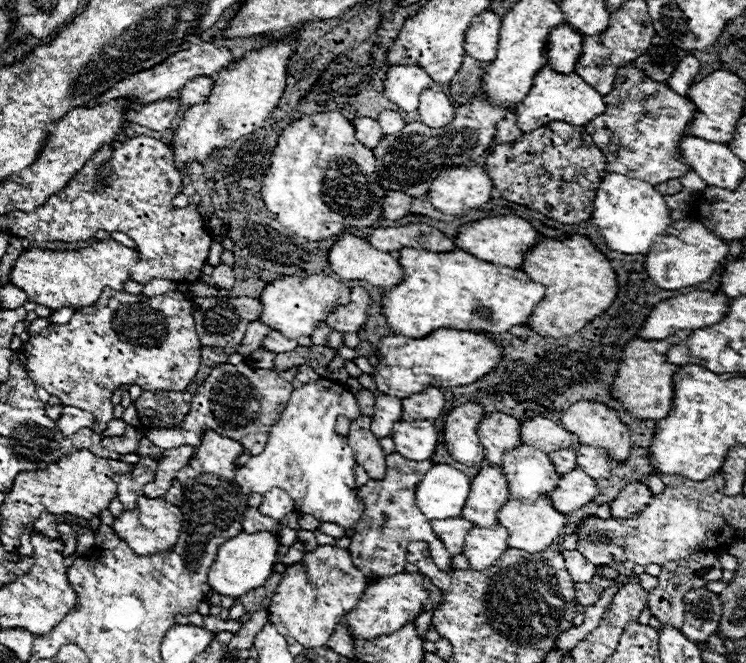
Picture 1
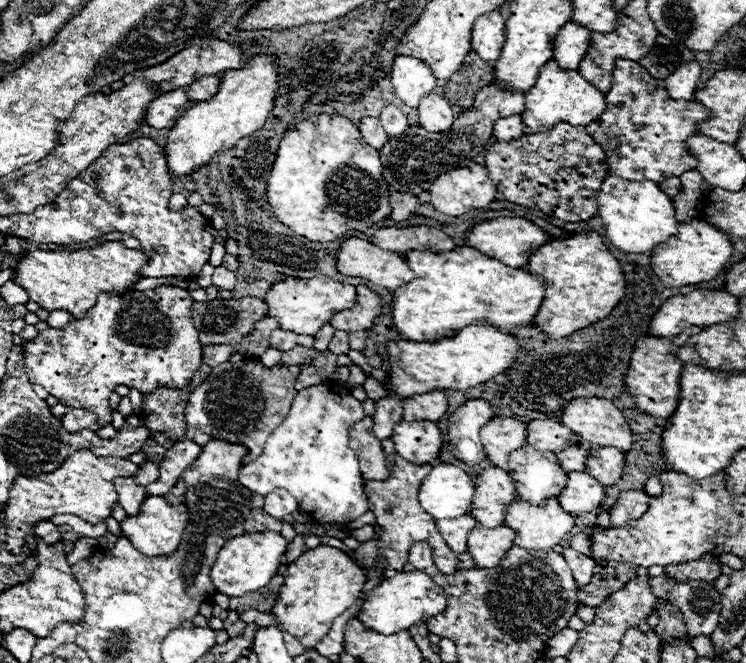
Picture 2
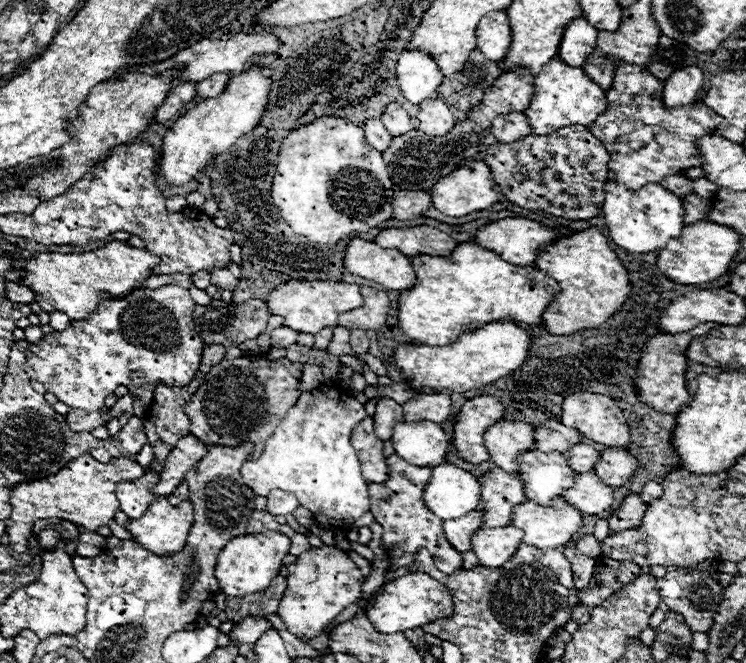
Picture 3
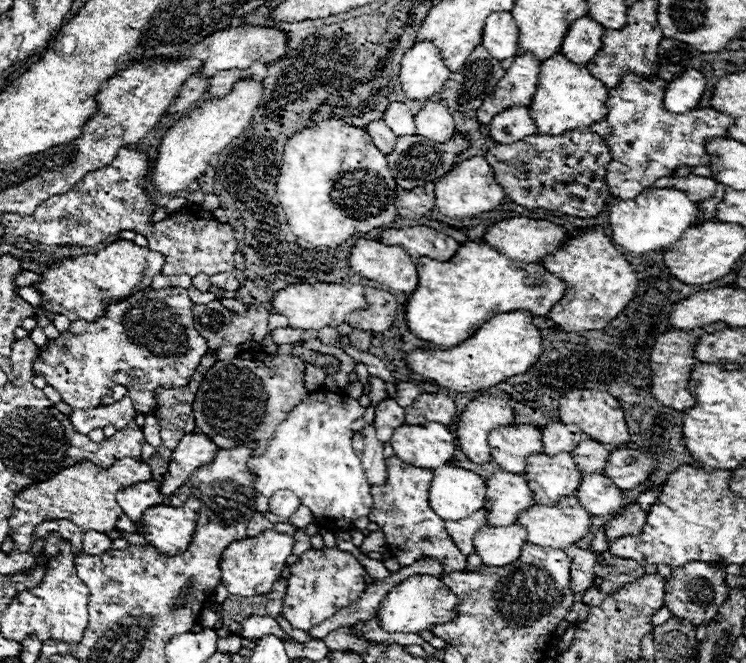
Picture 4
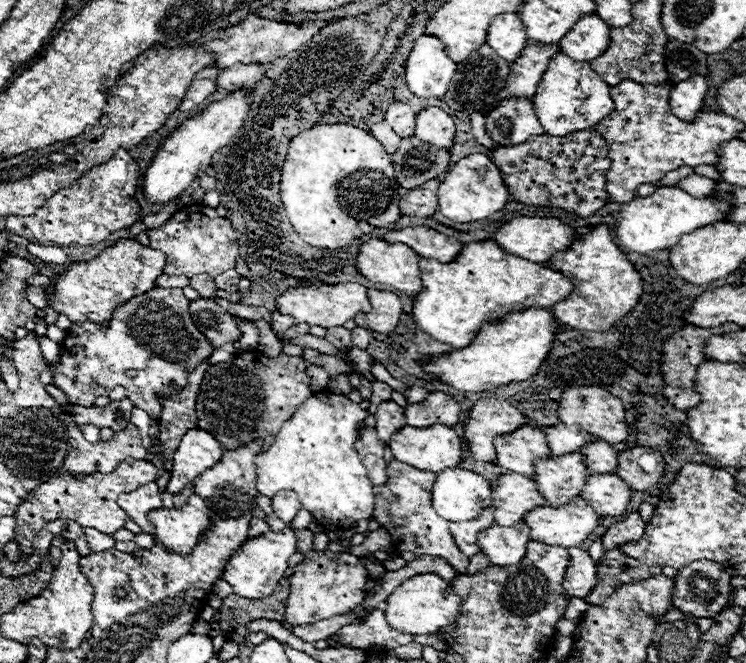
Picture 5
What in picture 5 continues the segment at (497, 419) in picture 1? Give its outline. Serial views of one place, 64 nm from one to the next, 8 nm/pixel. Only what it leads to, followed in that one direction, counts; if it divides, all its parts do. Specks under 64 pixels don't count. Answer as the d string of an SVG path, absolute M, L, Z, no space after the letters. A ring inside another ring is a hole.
M518 428L510 436L500 436L494 442L498 452L498 464L508 472L534 474L536 458L556 458L546 442L546 436L538 428Z

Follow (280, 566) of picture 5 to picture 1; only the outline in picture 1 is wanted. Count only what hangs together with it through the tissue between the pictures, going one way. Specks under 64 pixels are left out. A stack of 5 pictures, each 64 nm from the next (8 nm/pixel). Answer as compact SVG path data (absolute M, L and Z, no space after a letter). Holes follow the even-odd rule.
M242 532L242 536L234 536L234 540L226 540L226 544L222 544L222 548L218 548L218 556L208 572L212 590L222 596L238 598L244 592L250 592L250 590L262 586L274 572L276 554L278 554L280 546L282 546L280 538L276 538L270 532L254 532L254 534Z

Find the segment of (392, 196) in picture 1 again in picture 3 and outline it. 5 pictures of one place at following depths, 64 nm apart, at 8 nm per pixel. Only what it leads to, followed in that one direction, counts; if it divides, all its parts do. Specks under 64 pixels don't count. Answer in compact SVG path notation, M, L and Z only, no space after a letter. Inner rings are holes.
M396 190L392 204L394 204L394 218L414 220L432 206L432 196L430 190Z

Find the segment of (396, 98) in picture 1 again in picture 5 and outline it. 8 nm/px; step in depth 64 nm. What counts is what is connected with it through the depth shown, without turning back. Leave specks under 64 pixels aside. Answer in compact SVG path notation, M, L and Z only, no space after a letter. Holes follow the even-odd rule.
M420 36L416 40L416 46L412 48L408 62L406 62L406 84L412 94L420 98L442 98L446 94L448 84L454 78L454 72L458 70L458 64L448 56L446 46L436 36Z

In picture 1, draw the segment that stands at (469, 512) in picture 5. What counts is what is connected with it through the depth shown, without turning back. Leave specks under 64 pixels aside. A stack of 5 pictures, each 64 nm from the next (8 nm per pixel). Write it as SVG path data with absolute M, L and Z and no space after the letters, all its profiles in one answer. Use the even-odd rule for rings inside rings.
M434 464L416 488L416 504L430 520L458 518L470 494L470 478L448 466Z

